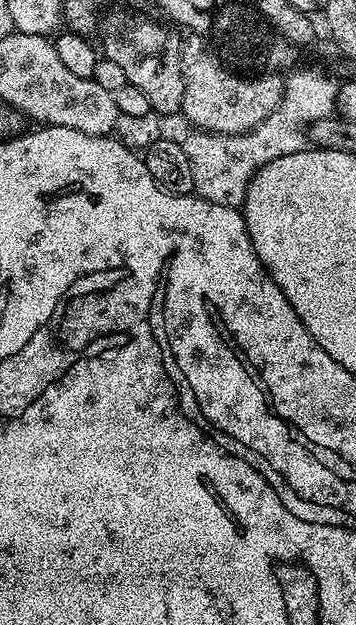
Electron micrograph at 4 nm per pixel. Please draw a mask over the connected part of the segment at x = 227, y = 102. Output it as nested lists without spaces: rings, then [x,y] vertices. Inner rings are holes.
[[[183,43],[181,46],[181,73],[185,81],[181,115],[192,123],[192,128],[216,135],[243,135],[264,123],[283,100],[284,80],[275,76],[278,74],[263,73],[267,75],[260,79],[251,77],[245,83],[239,82],[239,79],[223,74],[213,61],[207,60],[207,48],[199,44],[188,46]]]

